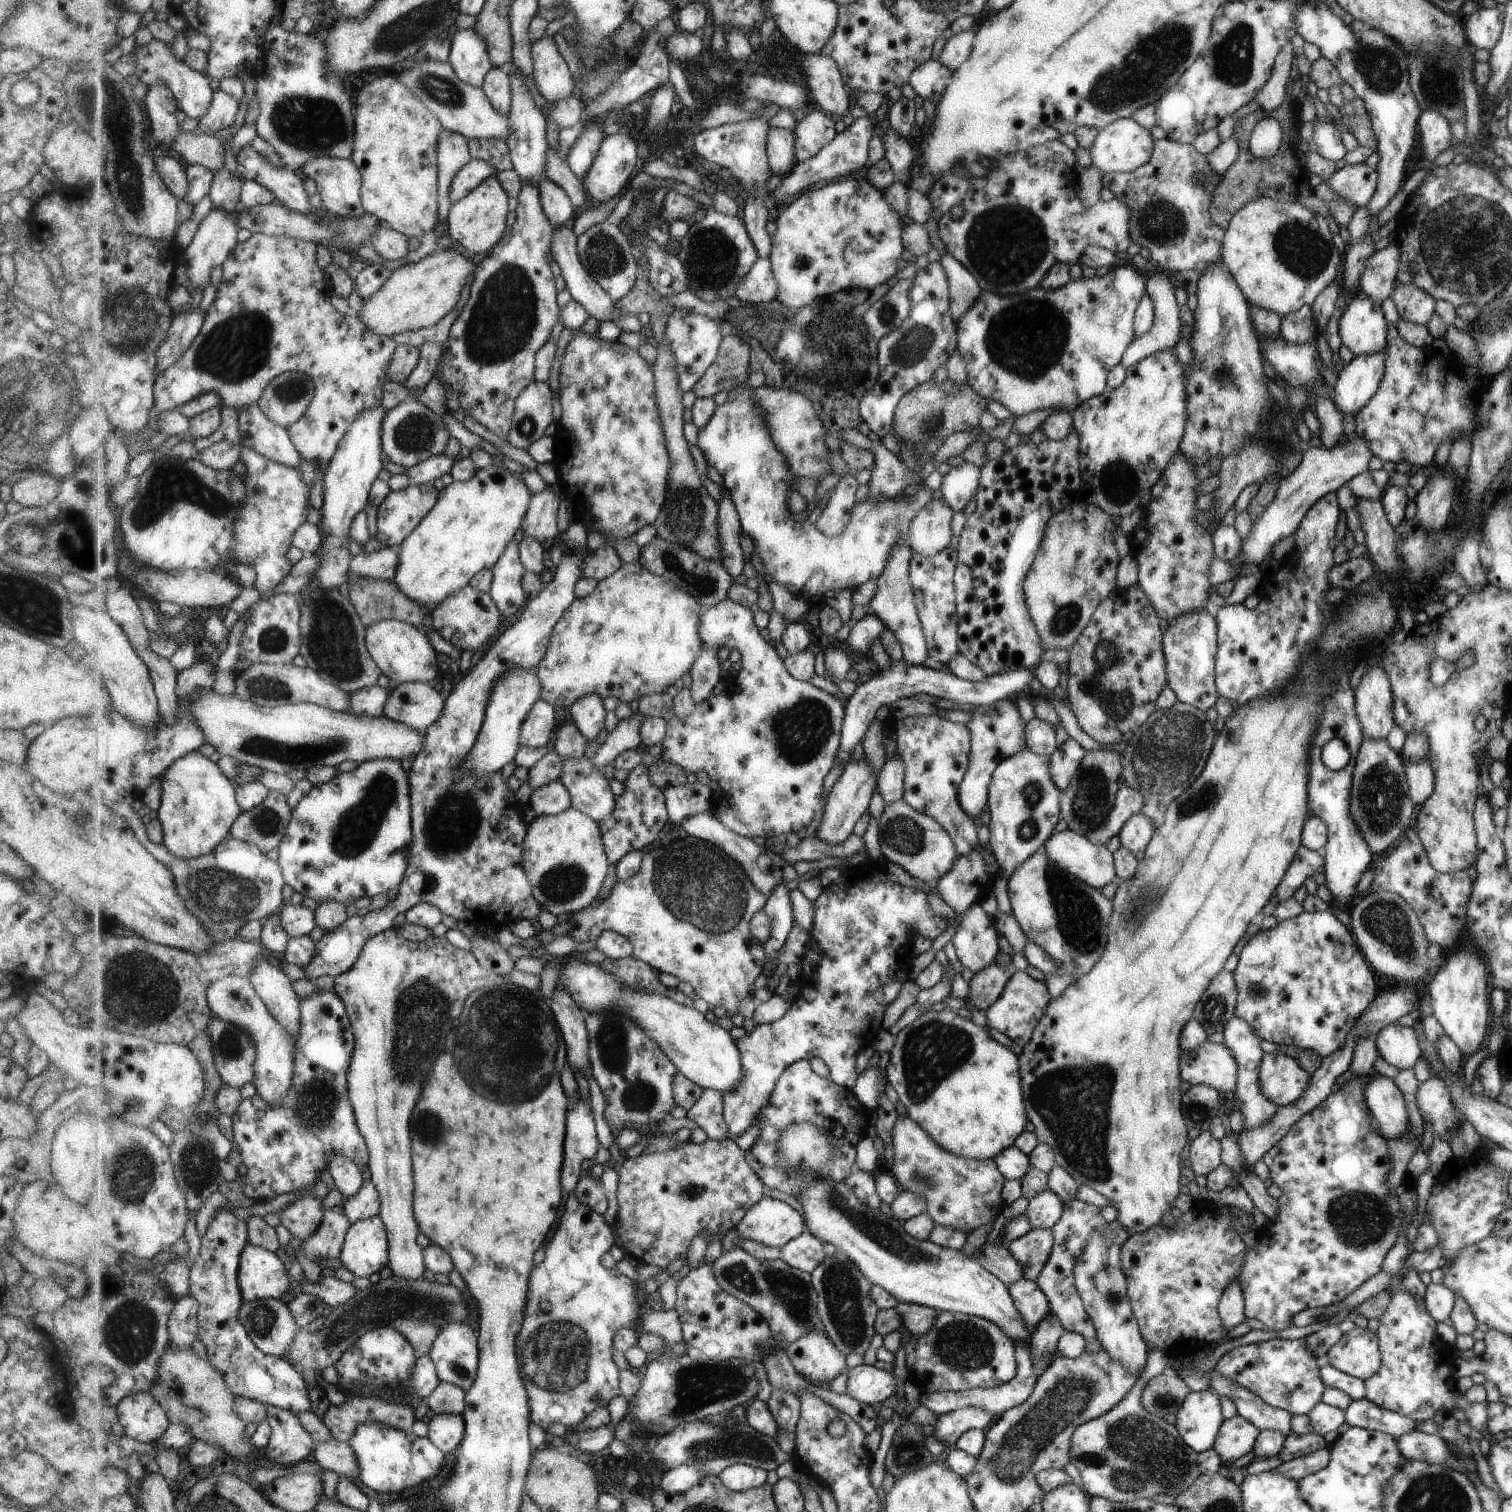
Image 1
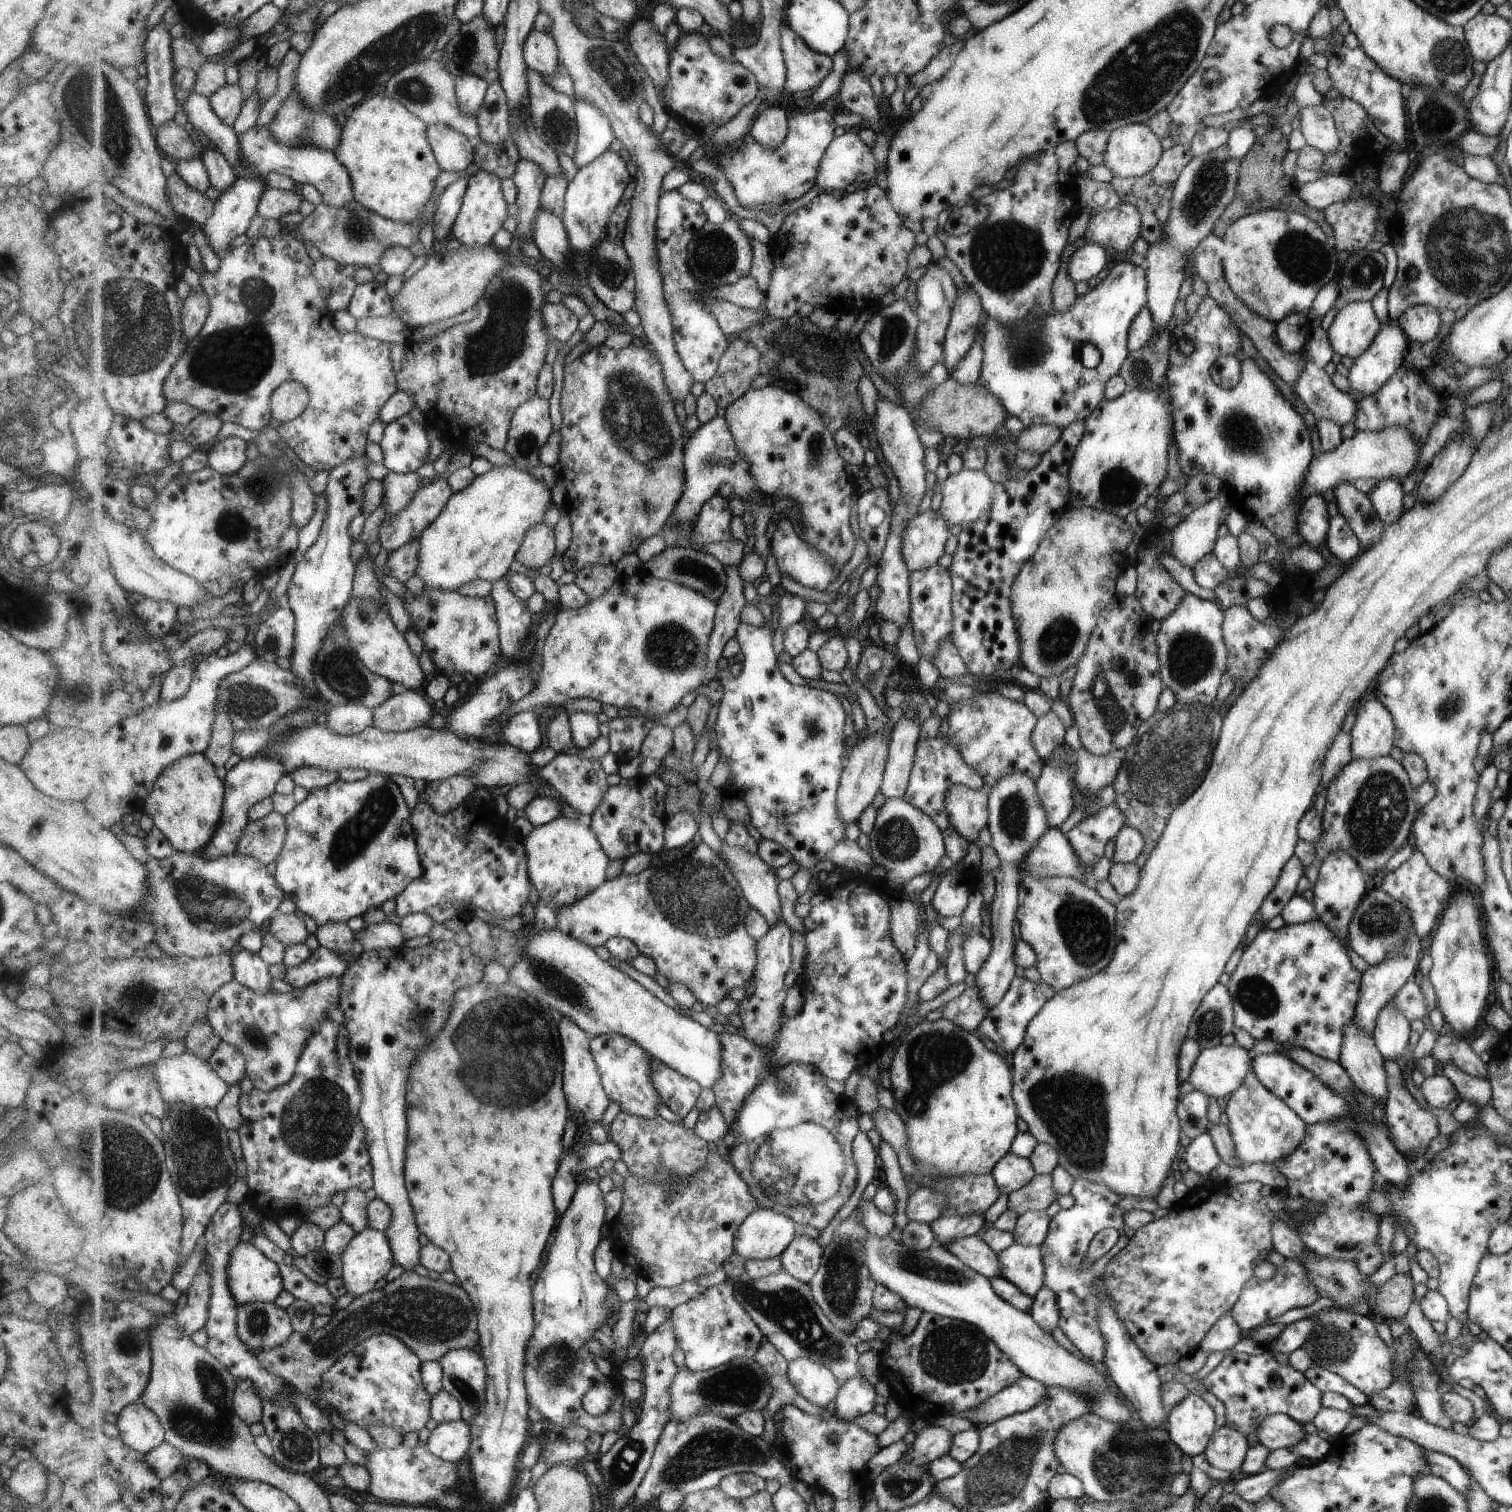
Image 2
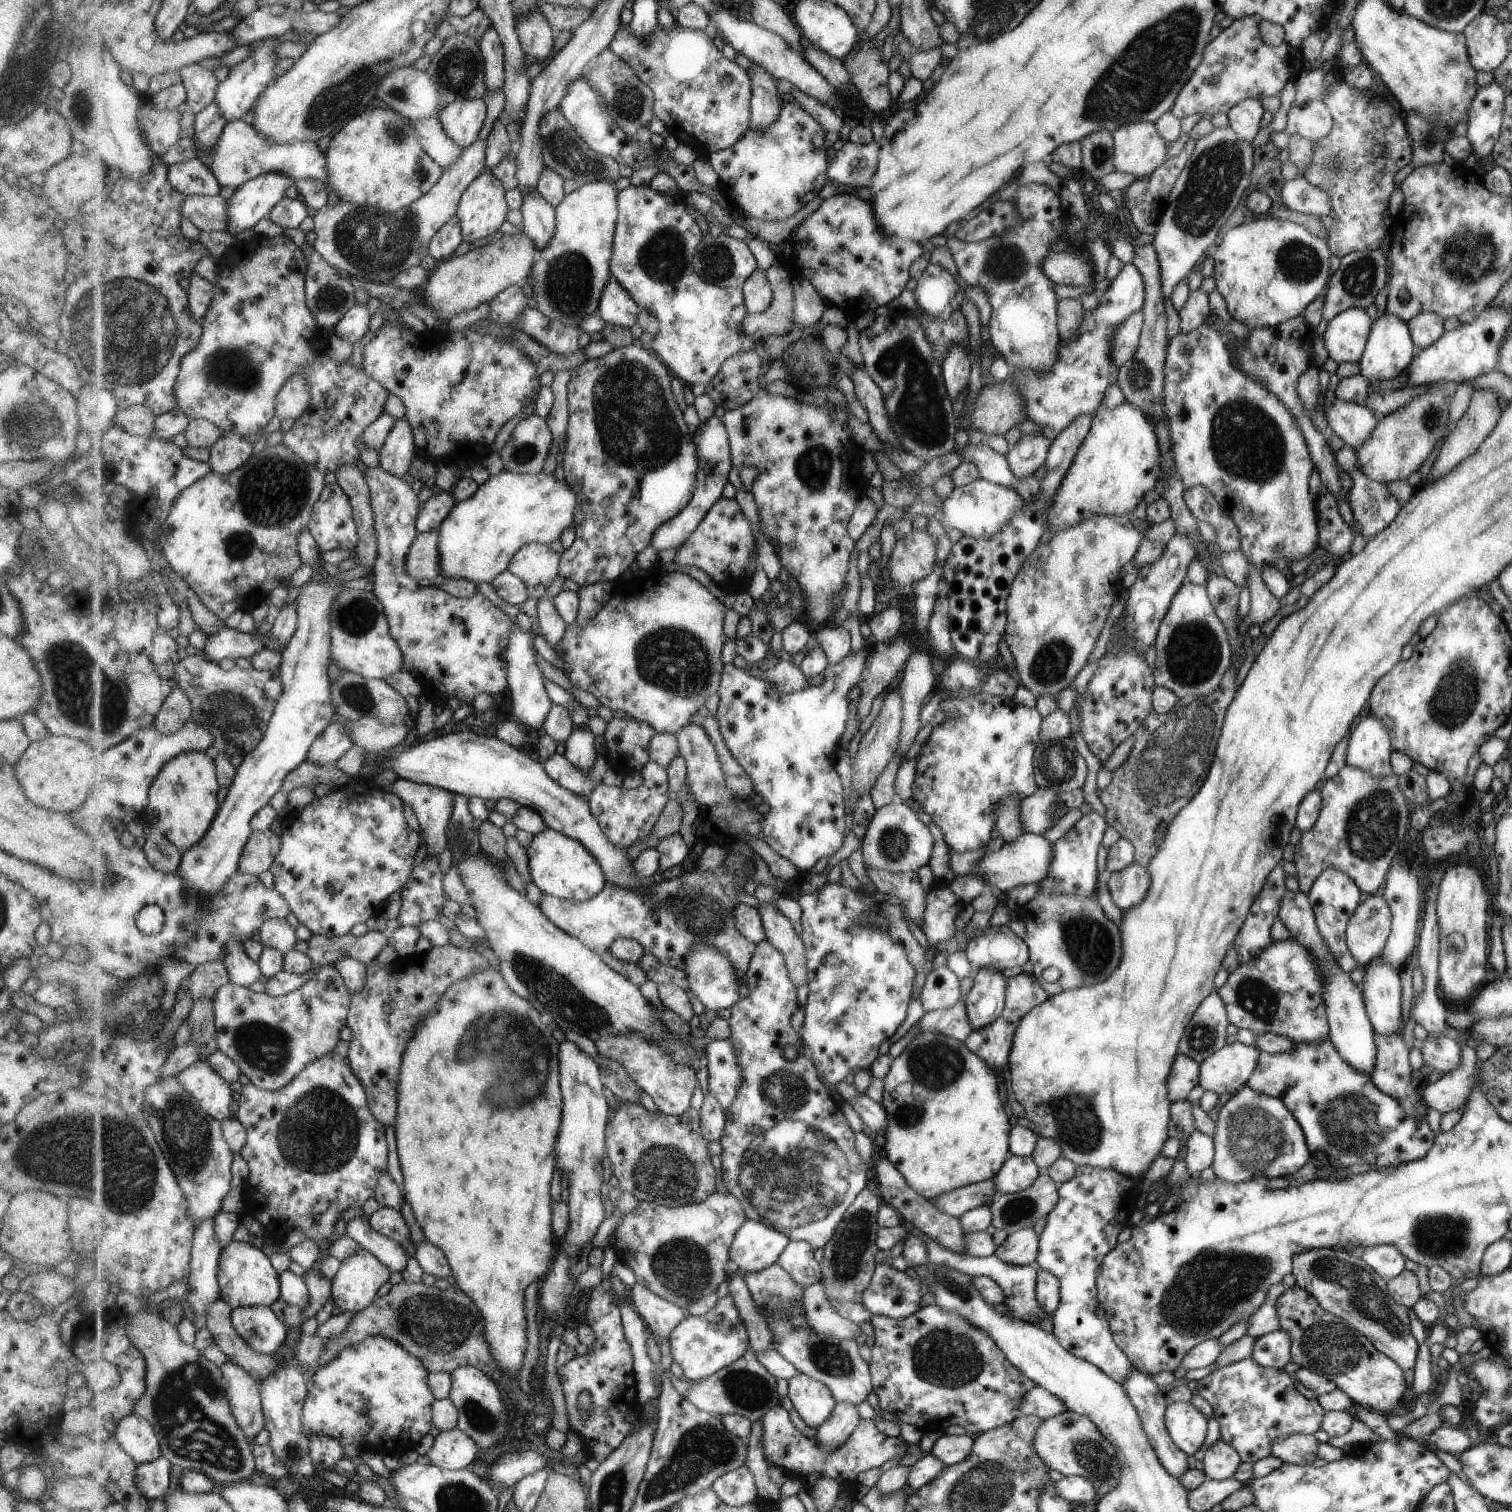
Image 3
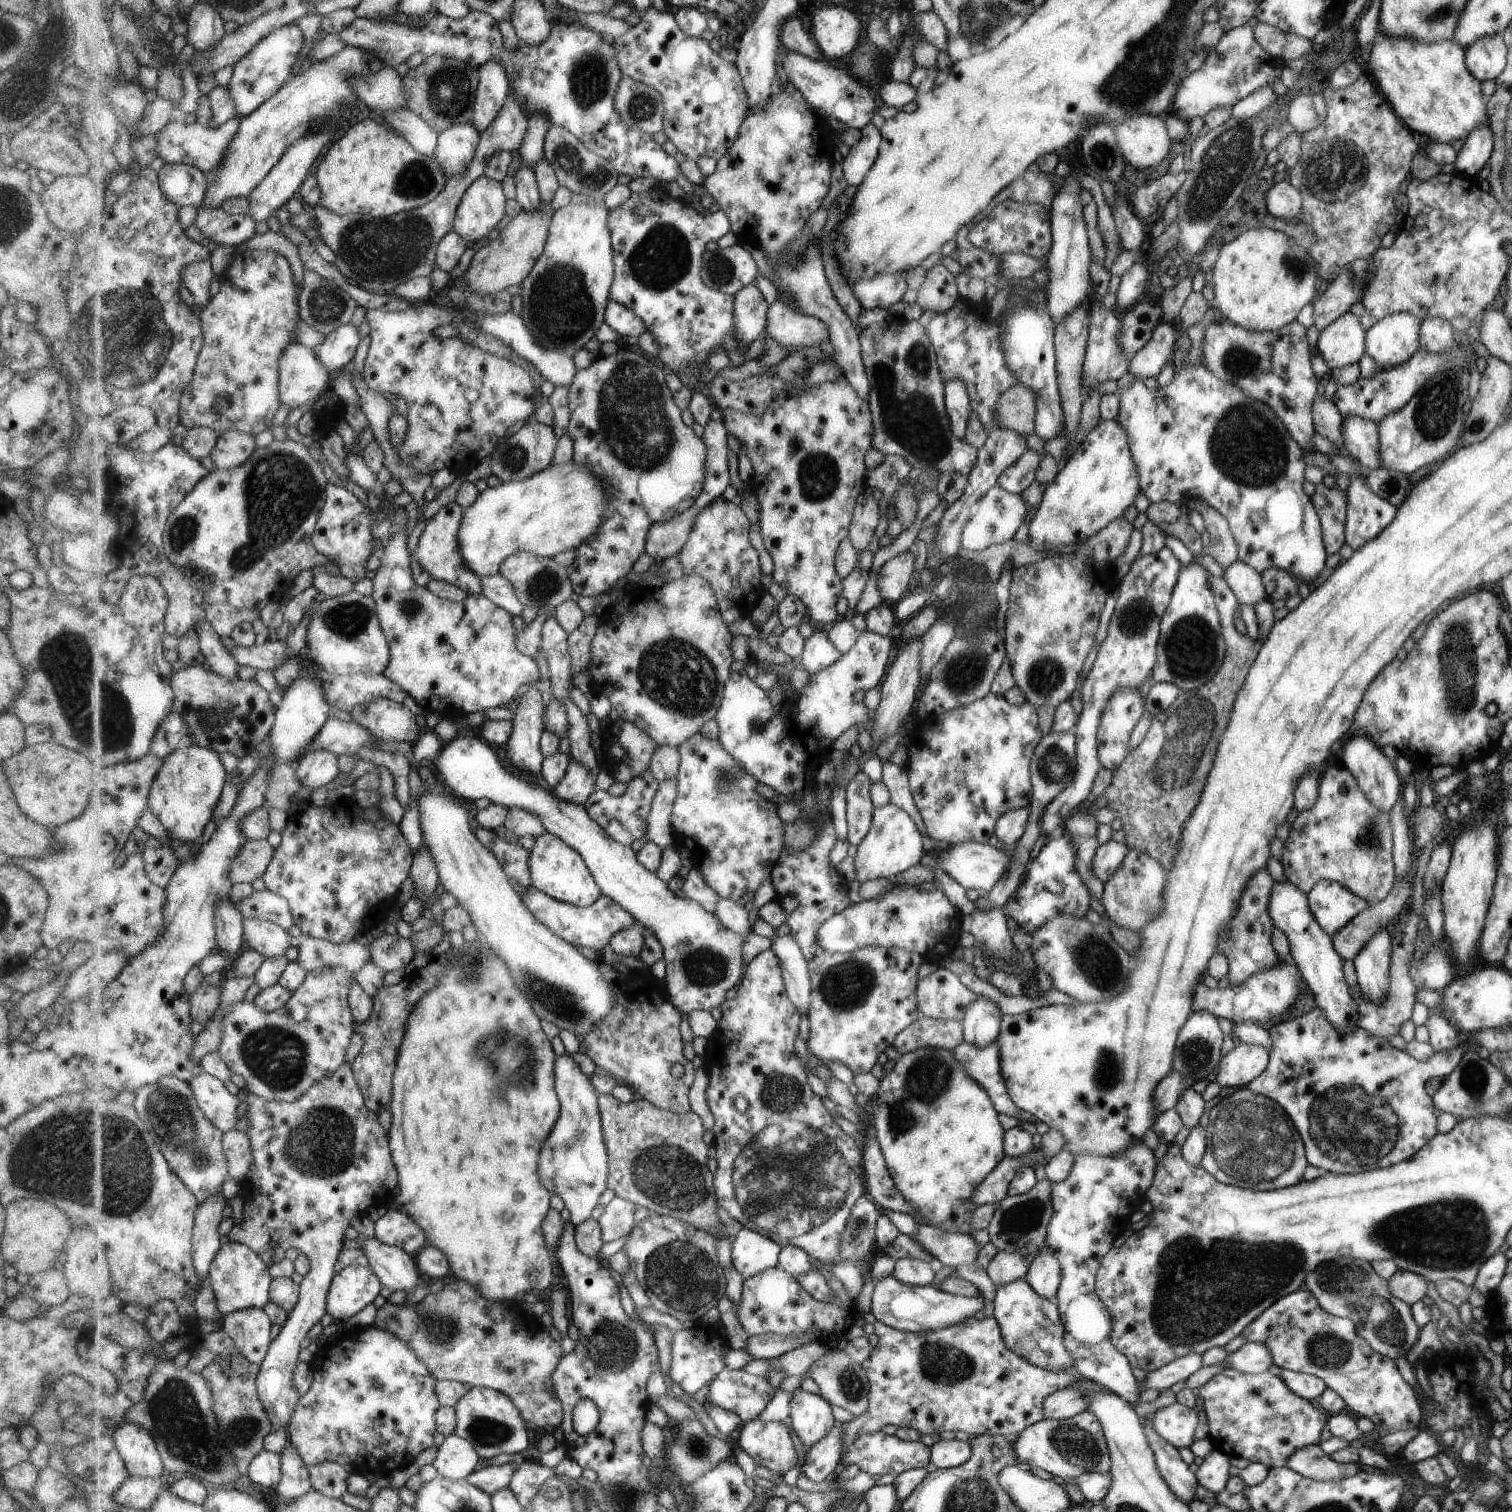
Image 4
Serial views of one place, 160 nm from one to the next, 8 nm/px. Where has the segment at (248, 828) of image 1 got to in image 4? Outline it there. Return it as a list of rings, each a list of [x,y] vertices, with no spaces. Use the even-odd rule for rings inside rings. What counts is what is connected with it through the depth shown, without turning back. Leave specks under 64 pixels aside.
[[[266,839],[248,840],[237,854],[229,872],[233,883],[252,884],[257,878],[262,878],[275,854],[276,849]]]

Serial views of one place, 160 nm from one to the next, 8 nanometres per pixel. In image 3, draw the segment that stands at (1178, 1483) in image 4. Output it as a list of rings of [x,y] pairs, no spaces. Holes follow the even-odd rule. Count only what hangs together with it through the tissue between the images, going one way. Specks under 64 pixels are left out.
[[[1132,1368],[1129,1370],[1129,1377],[1125,1378],[1125,1381],[1120,1384],[1124,1388],[1124,1391],[1127,1392],[1127,1396],[1132,1402],[1132,1407],[1136,1408],[1141,1427],[1144,1430],[1144,1434],[1148,1436],[1148,1442],[1151,1444],[1156,1458],[1160,1460],[1161,1466],[1177,1479],[1188,1469],[1188,1456],[1175,1446],[1171,1436],[1168,1434],[1168,1430],[1164,1424],[1164,1414],[1167,1410],[1168,1402],[1159,1386],[1153,1382],[1151,1376],[1147,1371]]]

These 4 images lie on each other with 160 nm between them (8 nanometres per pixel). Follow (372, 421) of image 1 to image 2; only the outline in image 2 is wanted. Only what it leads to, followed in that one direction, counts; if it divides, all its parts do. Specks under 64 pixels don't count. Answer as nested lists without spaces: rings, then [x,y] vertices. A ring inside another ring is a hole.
[[[365,454],[363,456],[355,456],[355,458],[347,458],[345,462],[341,462],[339,466],[335,466],[328,473],[328,482],[323,493],[325,498],[327,498],[327,509],[325,520],[323,520],[323,528],[321,528],[317,542],[307,550],[307,553],[301,558],[301,561],[297,561],[296,571],[288,586],[286,603],[295,612],[297,618],[297,638],[293,658],[285,663],[297,676],[301,676],[303,686],[305,686],[305,692],[309,696],[315,694],[315,698],[319,696],[320,692],[317,684],[315,684],[317,656],[320,654],[321,648],[323,648],[325,636],[329,634],[329,630],[332,630],[333,624],[338,622],[339,618],[342,618],[344,609],[352,600],[357,564],[353,562],[353,556],[351,556],[351,546],[353,546],[355,540],[351,539],[351,534],[349,534],[349,530],[347,529],[349,528],[349,524],[351,524],[351,520],[359,516],[359,514],[362,514],[363,510],[365,510],[365,490],[368,489],[368,484],[371,480],[369,474],[367,474],[368,462],[370,460]]]

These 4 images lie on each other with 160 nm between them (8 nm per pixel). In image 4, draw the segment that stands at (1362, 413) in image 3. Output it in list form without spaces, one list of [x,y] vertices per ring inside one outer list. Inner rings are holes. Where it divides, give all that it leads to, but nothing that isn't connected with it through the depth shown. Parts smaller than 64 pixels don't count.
[[[1345,416],[1341,422],[1344,454],[1357,460],[1362,467],[1375,470],[1380,467],[1380,447],[1377,444],[1375,422],[1359,416]]]

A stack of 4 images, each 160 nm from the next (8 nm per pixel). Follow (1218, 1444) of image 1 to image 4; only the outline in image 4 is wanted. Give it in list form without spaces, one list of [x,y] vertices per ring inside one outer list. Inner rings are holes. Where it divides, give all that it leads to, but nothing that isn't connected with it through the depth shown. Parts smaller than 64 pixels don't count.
[[[1212,1449],[1197,1468],[1197,1483],[1214,1495],[1221,1492],[1229,1479],[1229,1458],[1225,1452]]]

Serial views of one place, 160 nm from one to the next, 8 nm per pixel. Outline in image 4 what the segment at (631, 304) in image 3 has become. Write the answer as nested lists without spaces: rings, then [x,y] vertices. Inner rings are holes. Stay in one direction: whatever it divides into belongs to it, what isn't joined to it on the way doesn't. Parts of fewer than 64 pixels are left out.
[[[609,300],[605,320],[613,330],[625,337],[639,338],[648,330],[643,318],[617,300]]]

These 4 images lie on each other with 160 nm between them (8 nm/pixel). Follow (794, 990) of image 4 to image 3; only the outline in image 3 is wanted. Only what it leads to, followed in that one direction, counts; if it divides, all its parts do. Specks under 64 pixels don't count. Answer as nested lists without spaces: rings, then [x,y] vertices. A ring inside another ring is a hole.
[[[777,900],[759,902],[758,910],[762,916],[767,932],[767,939],[785,954],[789,966],[789,976],[795,985],[807,984],[809,970],[807,968],[806,946],[802,936],[795,932],[793,922],[777,908]]]

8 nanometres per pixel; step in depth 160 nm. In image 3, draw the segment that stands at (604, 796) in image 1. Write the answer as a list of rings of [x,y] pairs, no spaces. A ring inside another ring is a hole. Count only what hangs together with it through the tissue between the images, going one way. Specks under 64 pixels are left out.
[[[555,754],[545,762],[545,769],[547,774],[564,788],[582,797],[588,797],[597,786],[603,784],[602,778],[609,770],[609,760],[598,755],[595,767],[587,774],[585,770],[574,766],[565,754]]]

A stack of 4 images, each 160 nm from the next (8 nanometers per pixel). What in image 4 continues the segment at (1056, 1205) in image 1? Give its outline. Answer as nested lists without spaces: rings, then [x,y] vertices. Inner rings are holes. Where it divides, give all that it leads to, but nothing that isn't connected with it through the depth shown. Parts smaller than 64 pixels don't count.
[[[1013,1250],[998,1251],[986,1267],[989,1280],[999,1286],[1025,1276],[1027,1270],[1025,1256]]]

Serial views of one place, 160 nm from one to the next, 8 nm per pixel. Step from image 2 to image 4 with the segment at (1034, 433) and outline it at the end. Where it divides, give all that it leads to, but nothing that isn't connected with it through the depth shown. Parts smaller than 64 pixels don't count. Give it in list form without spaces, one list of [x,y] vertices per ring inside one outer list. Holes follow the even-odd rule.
[[[1026,449],[1017,461],[1000,475],[996,485],[1009,493],[1020,494],[1031,482],[1034,482],[1034,475],[1041,459],[1037,452]]]

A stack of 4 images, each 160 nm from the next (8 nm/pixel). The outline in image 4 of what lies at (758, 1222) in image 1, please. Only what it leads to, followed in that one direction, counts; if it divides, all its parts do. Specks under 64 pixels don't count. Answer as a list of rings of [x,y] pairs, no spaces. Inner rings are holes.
[[[742,1228],[733,1239],[733,1263],[747,1280],[769,1268],[778,1267],[782,1250],[777,1242]]]

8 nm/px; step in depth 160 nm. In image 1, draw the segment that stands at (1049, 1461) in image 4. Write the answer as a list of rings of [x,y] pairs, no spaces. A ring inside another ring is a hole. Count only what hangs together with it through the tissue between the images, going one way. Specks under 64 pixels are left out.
[[[1142,1380],[1137,1382],[1108,1413],[1077,1426],[1069,1446],[1070,1463],[1079,1471],[1082,1492],[1089,1497],[1109,1498],[1111,1502],[1128,1502],[1151,1499],[1158,1494],[1177,1497],[1184,1493],[1200,1476],[1197,1466],[1198,1453],[1185,1444],[1182,1435],[1173,1424],[1161,1417],[1147,1413],[1140,1404]]]

